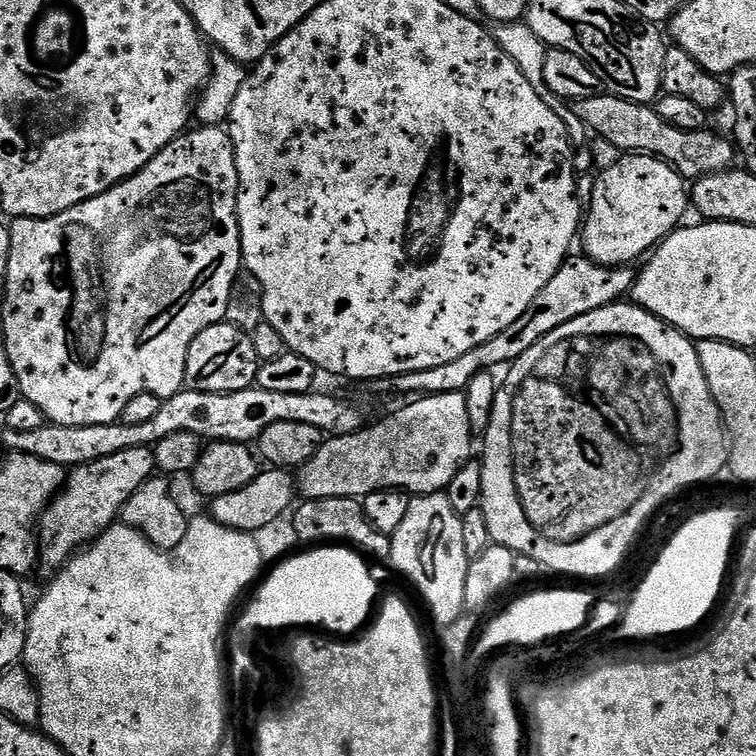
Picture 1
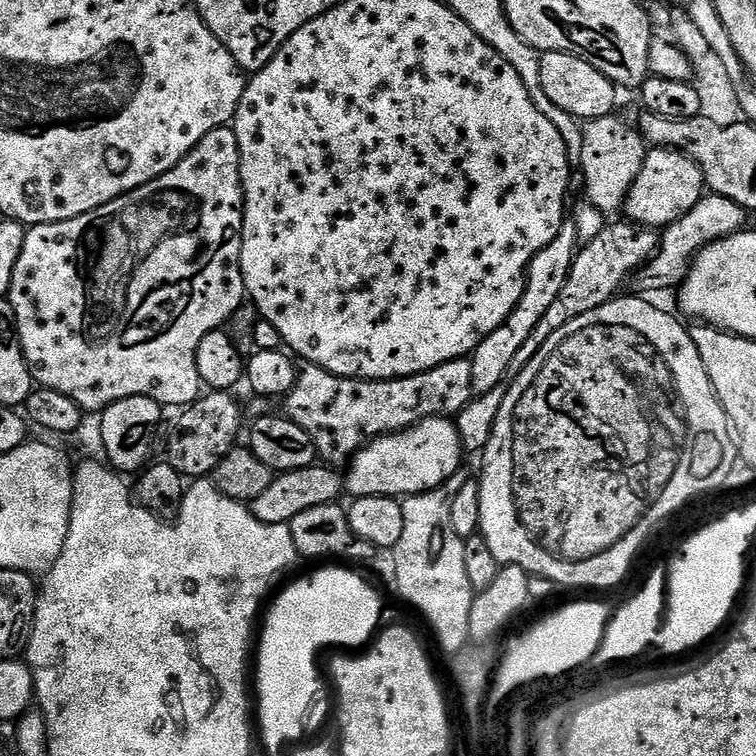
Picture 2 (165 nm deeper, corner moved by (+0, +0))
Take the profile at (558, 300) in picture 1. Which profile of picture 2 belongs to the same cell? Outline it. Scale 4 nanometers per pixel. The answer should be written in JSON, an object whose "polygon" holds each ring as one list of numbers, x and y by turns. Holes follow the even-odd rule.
{"polygon":[[705,194,678,222,668,225,663,229,660,246,656,253,644,263,642,268,634,274,635,291,640,294,652,294,648,292,664,292,667,288,679,289,680,285,688,276,695,260,706,246,710,246,719,240,725,240,734,235,735,232,745,231,744,224,750,219,749,213,738,202,734,202,725,196]]}

